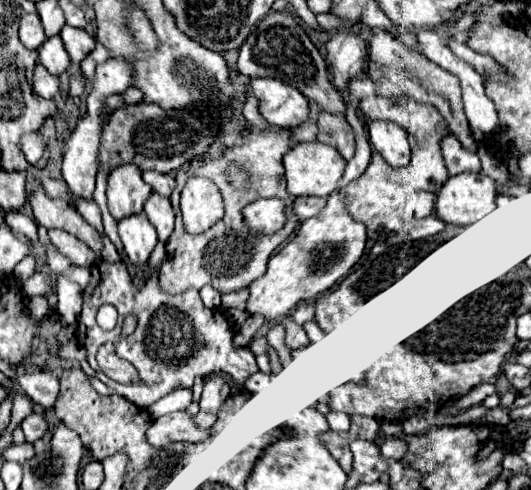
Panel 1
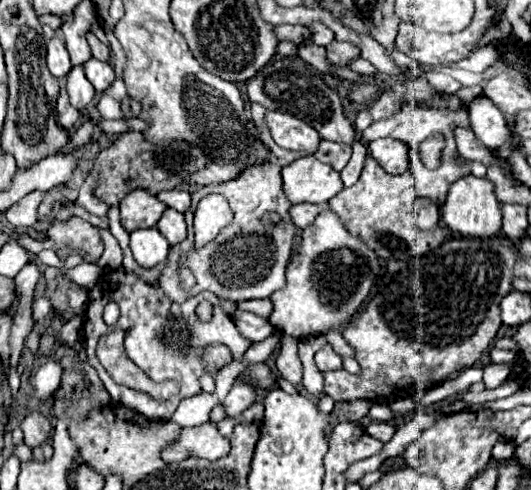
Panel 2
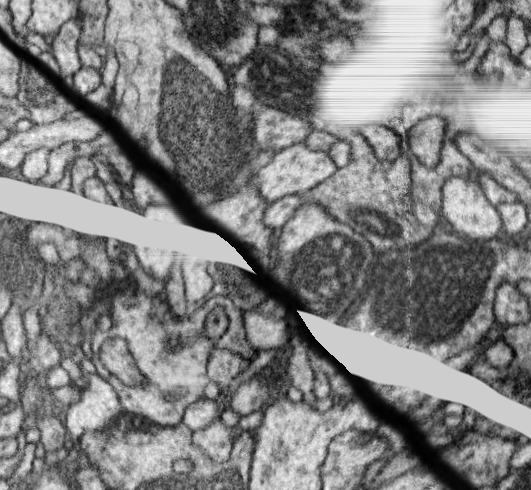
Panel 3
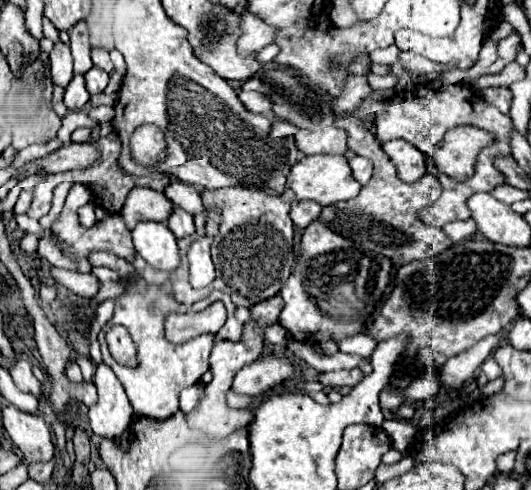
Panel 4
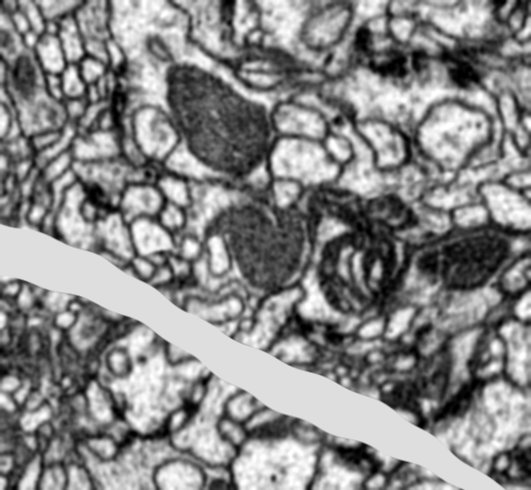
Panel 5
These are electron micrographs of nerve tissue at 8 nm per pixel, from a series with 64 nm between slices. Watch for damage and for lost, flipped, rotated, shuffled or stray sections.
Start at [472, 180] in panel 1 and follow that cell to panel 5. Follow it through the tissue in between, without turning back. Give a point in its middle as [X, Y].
[514, 214]

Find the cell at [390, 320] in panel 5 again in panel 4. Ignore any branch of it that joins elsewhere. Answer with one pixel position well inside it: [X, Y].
[296, 438]

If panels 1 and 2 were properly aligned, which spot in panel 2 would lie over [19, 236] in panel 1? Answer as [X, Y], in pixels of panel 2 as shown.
[28, 244]

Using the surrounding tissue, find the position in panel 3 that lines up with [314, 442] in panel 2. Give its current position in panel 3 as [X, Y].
[311, 450]

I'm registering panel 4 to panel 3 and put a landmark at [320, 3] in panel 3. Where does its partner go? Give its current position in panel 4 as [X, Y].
[333, 11]

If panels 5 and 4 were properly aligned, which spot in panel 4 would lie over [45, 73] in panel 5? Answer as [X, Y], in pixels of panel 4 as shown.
[51, 84]

